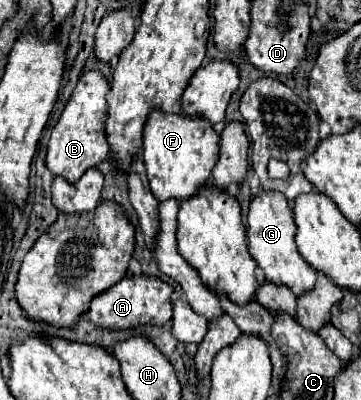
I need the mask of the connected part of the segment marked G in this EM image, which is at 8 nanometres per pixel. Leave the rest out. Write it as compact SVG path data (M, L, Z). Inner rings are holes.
M260 192L250 202L248 212L248 252L252 260L262 268L268 282L290 288L296 296L310 292L316 284L316 272L302 260L296 244L296 224L288 200L280 192Z

